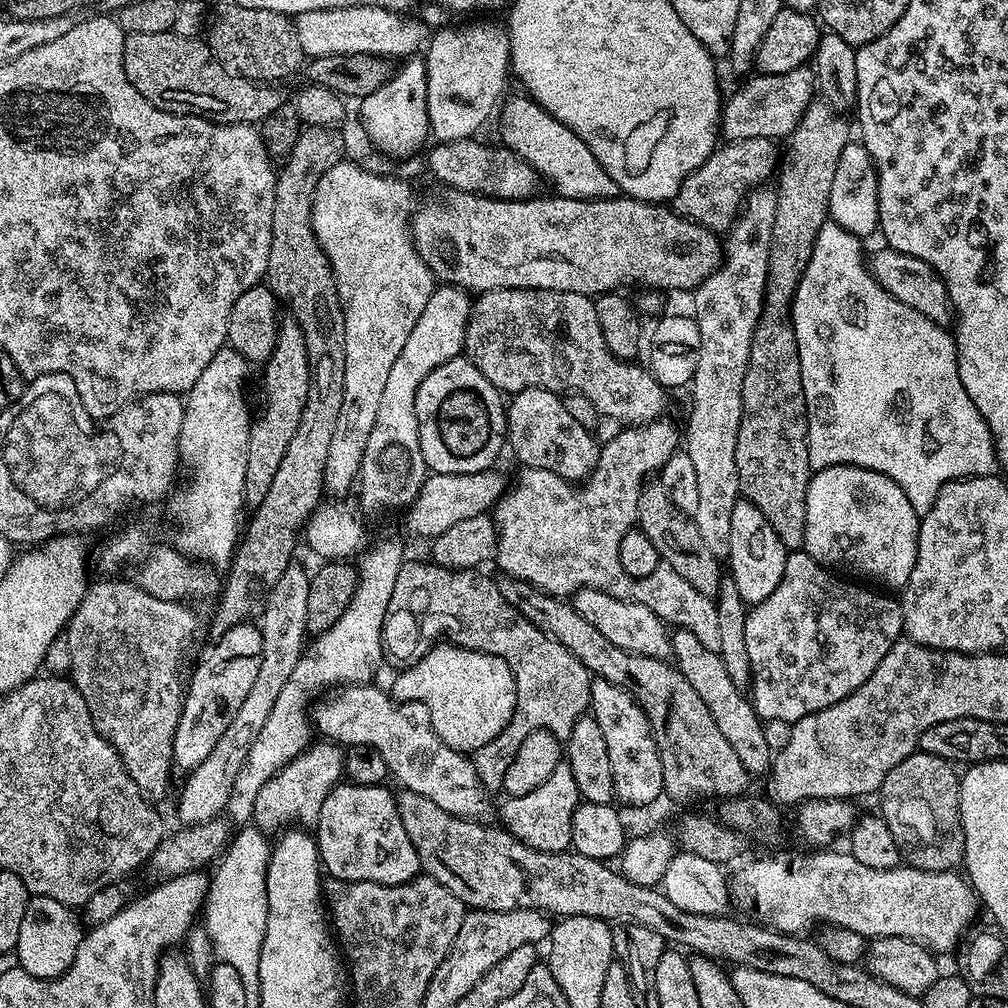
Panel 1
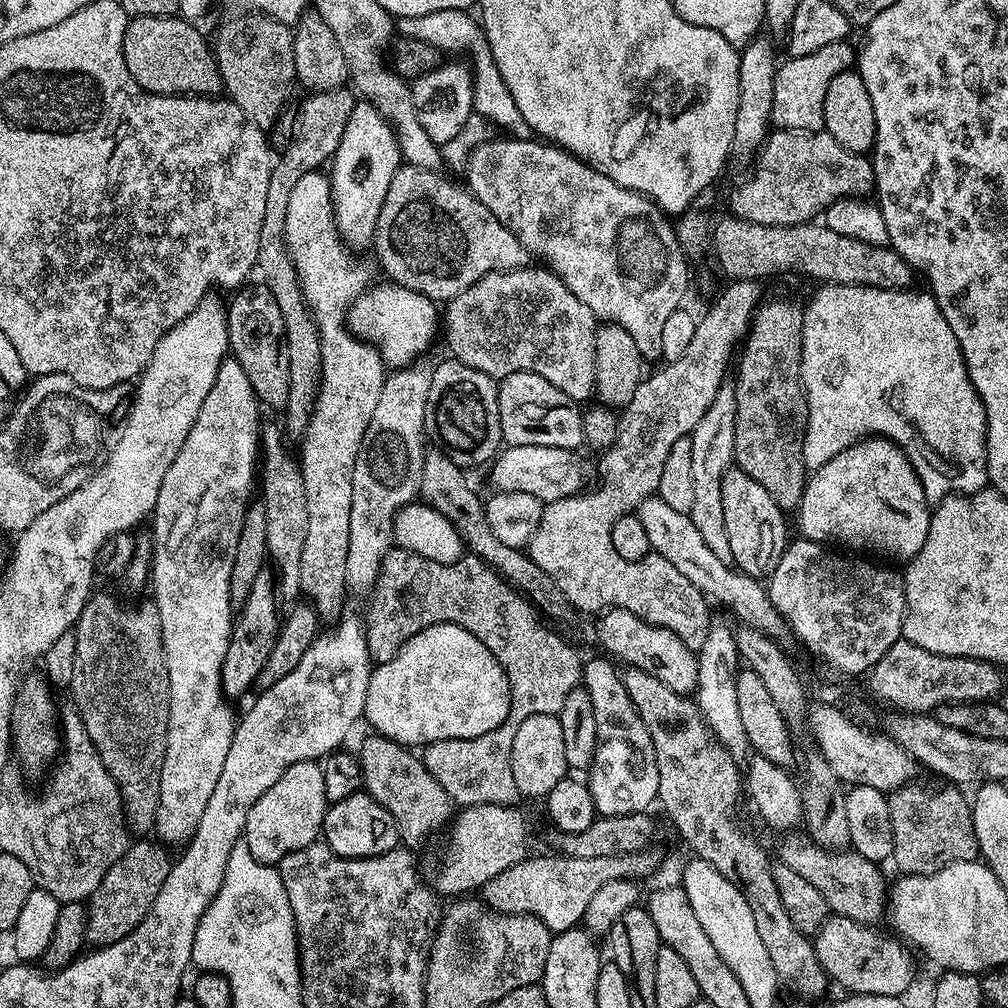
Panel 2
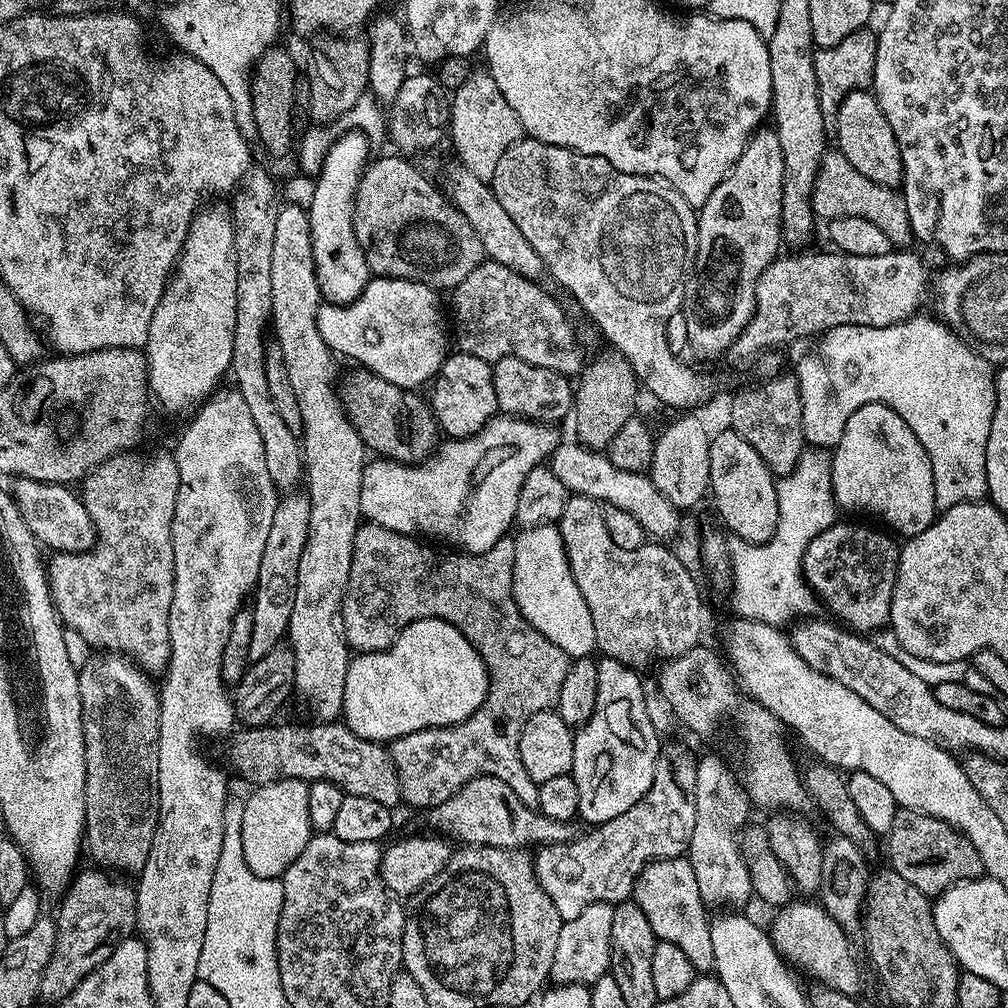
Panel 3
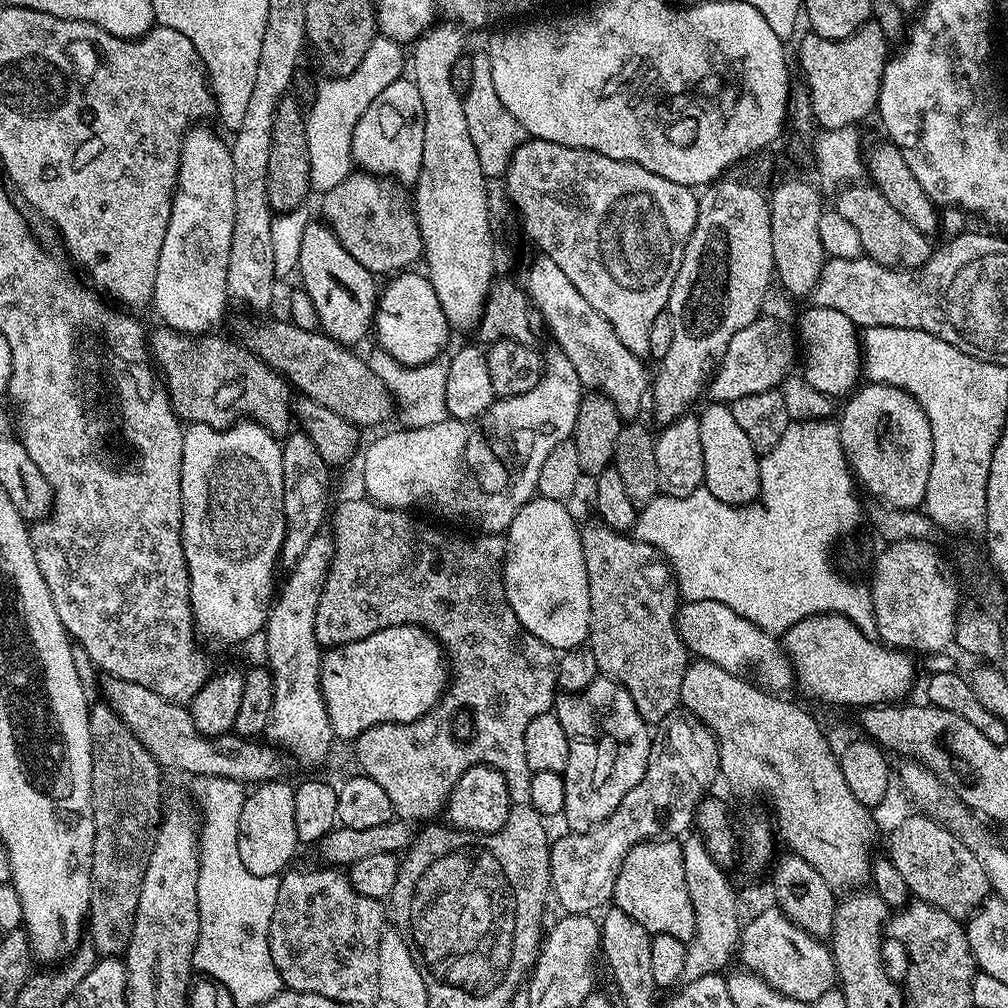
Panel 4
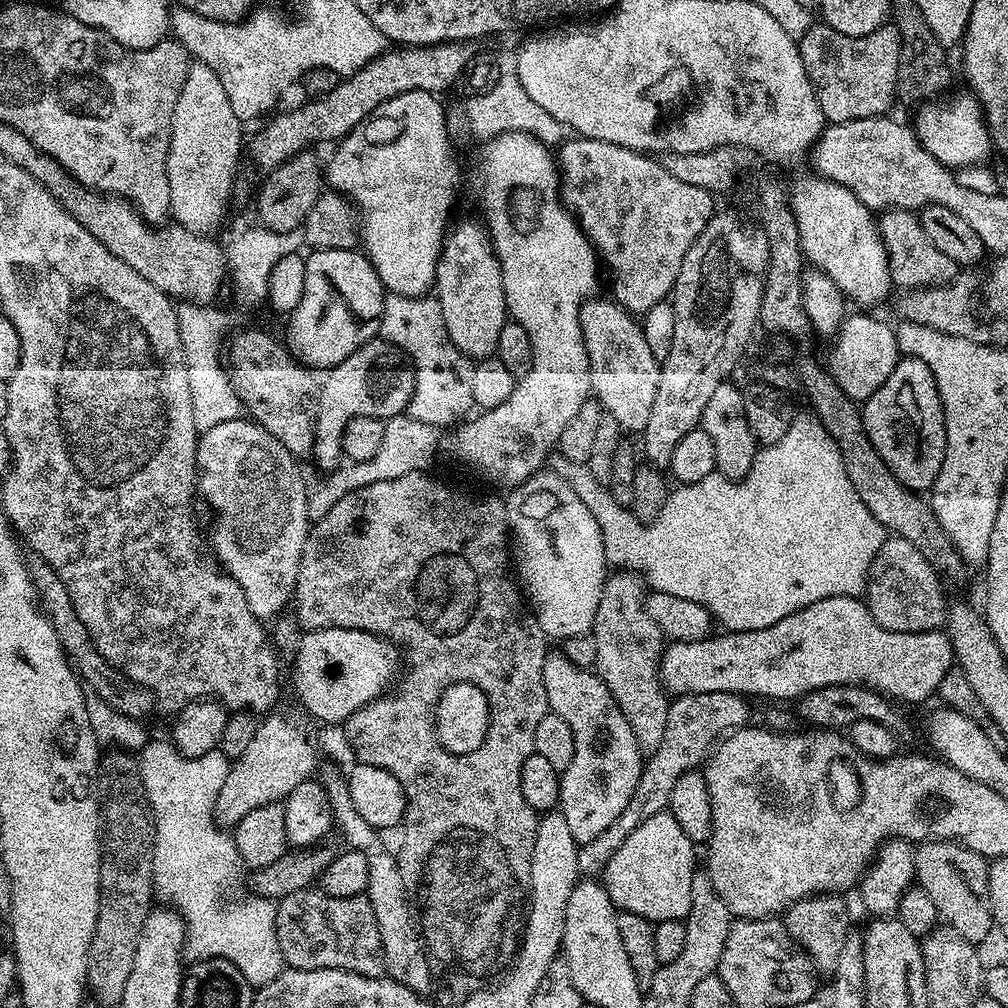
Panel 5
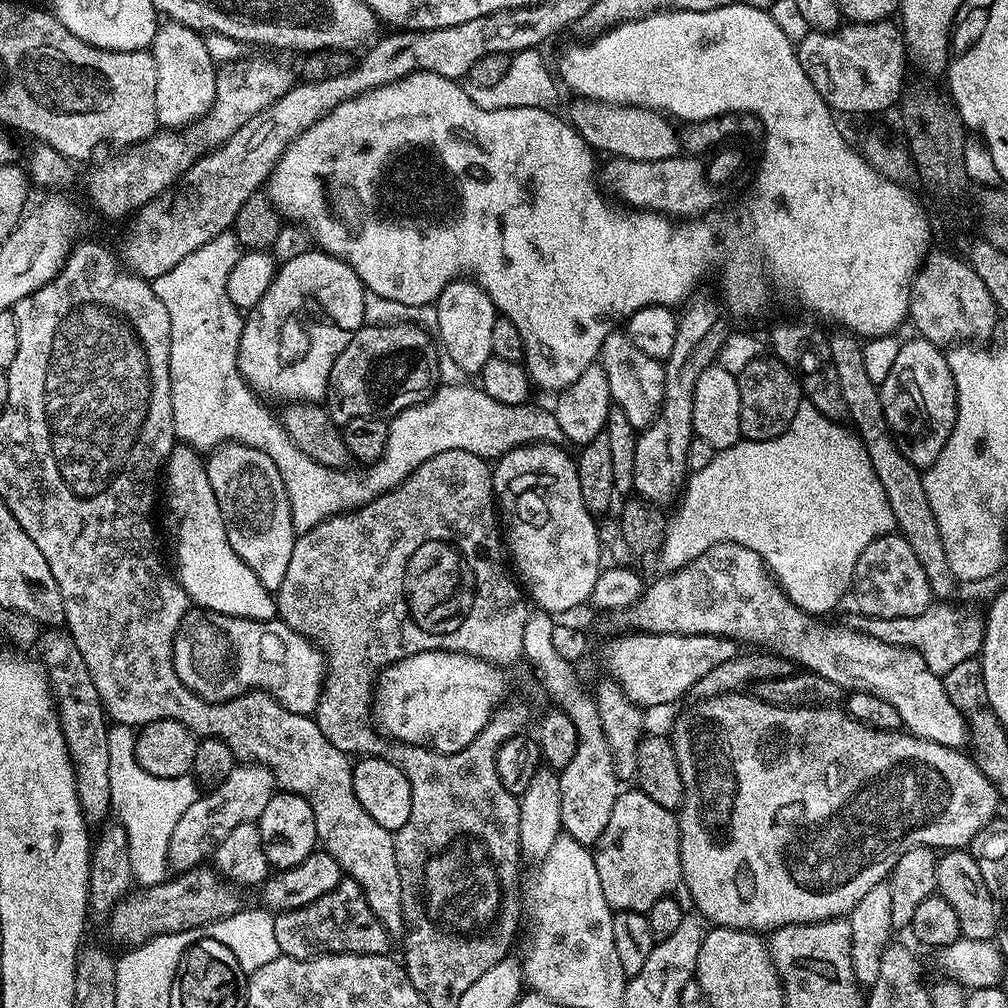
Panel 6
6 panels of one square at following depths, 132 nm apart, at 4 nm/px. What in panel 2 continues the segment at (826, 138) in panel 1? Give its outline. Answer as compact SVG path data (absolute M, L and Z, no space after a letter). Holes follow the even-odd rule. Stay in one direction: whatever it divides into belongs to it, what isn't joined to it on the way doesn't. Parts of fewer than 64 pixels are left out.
M776 296L773 300L765 299L756 310L751 329L743 341L744 353L739 353L740 369L736 372L734 387L737 396L737 410L734 414L735 467L741 468L754 482L759 482L764 489L785 510L796 510L806 483L804 467L804 431L810 419L810 406L804 397L804 385L801 381L800 367L804 363L802 356L802 330L804 329L805 309L800 309L796 300L787 300Z

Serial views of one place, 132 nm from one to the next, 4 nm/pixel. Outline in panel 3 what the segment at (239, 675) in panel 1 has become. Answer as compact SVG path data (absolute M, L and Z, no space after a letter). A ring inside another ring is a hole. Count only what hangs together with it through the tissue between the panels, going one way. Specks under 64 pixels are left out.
M287 495L277 503L274 522L266 538L266 550L262 550L262 566L254 589L256 601L250 604L254 630L250 630L249 661L261 660L274 650L274 646L285 639L290 614L294 610L294 594L298 586L298 562L306 546L310 526L310 506L307 495Z

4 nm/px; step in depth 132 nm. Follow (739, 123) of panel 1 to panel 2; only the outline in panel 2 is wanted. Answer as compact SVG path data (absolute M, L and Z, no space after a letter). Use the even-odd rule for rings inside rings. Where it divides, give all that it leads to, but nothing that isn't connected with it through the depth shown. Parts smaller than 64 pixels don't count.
M848 40L830 42L814 54L802 54L785 59L776 69L774 78L774 106L771 123L776 128L793 128L794 130L825 131L826 90L834 76L849 71L857 63L858 52L851 48Z

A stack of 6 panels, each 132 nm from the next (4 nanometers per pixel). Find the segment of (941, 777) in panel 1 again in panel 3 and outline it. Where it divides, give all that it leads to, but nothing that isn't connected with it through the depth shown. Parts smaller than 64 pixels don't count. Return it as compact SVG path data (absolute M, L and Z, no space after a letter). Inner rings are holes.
M900 808L894 814L894 826L890 826L886 840L887 863L892 871L902 874L910 886L918 886L918 890L926 894L939 894L959 880L975 880L977 876L985 875L982 858L978 858L978 850L970 846L964 833L933 816Z

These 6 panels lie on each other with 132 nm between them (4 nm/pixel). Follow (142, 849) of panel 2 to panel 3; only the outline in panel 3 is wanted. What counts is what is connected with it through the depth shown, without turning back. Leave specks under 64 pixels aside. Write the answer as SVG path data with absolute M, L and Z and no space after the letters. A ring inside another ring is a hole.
M99 866L91 867L85 872L77 871L63 893L65 896L60 904L60 916L55 917L56 949L40 983L39 999L41 1001L55 1002L67 998L95 968L102 966L102 962L106 962L106 958L114 954L116 945L120 941L129 939L137 931L135 887L131 883L127 884L124 881L127 879L123 875L113 874Z

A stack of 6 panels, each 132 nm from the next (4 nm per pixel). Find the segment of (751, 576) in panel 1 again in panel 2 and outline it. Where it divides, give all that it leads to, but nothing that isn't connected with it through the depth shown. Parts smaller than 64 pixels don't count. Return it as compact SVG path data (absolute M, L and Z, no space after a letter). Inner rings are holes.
M732 466L722 478L722 515L726 521L726 538L730 542L728 556L731 563L748 576L767 577L790 543L788 528L784 525L785 509L780 508L778 502L774 502L774 498L770 498L768 491L759 482L754 482L750 474L746 474L741 468Z

